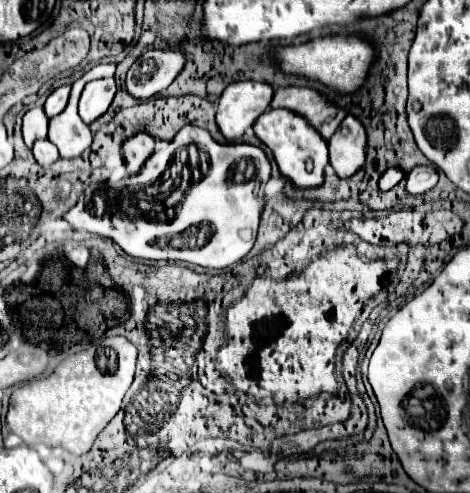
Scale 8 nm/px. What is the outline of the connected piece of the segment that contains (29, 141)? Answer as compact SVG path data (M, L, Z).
M41 107L29 109L23 115L23 141L27 147L33 147L33 141L47 139L47 115Z

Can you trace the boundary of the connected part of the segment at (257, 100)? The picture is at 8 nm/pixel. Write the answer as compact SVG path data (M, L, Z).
M237 81L229 85L217 105L217 127L227 141L243 137L245 129L251 127L257 117L269 107L273 89L267 83Z

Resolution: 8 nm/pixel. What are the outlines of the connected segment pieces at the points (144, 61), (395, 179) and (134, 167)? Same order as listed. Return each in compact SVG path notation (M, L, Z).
M147 51L129 69L125 85L133 99L147 101L165 91L185 65L179 51Z
M389 167L389 169L381 175L381 179L379 179L379 189L381 189L381 191L393 189L393 187L403 179L403 175L405 175L405 173L401 173L401 169Z
M137 133L129 141L125 141L123 157L127 161L129 173L137 173L145 163L145 159L153 153L153 149L155 149L155 139L149 137L147 133Z

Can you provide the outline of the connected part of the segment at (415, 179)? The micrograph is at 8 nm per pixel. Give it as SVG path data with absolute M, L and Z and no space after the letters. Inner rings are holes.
M417 165L407 173L405 179L407 179L405 189L409 195L423 195L437 185L439 173L433 165Z

